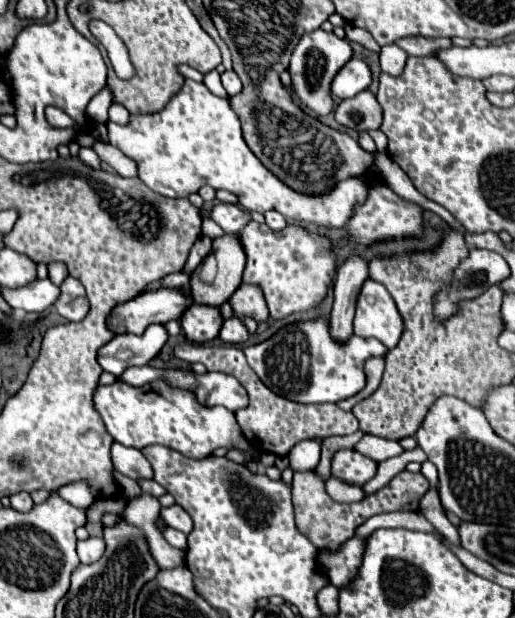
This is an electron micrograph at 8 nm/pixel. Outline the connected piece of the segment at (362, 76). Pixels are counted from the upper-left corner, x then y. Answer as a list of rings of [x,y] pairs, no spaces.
[[[350,58],[346,66],[340,68],[340,72],[332,80],[332,94],[336,98],[352,98],[358,92],[366,90],[372,82],[370,68],[360,58]]]

